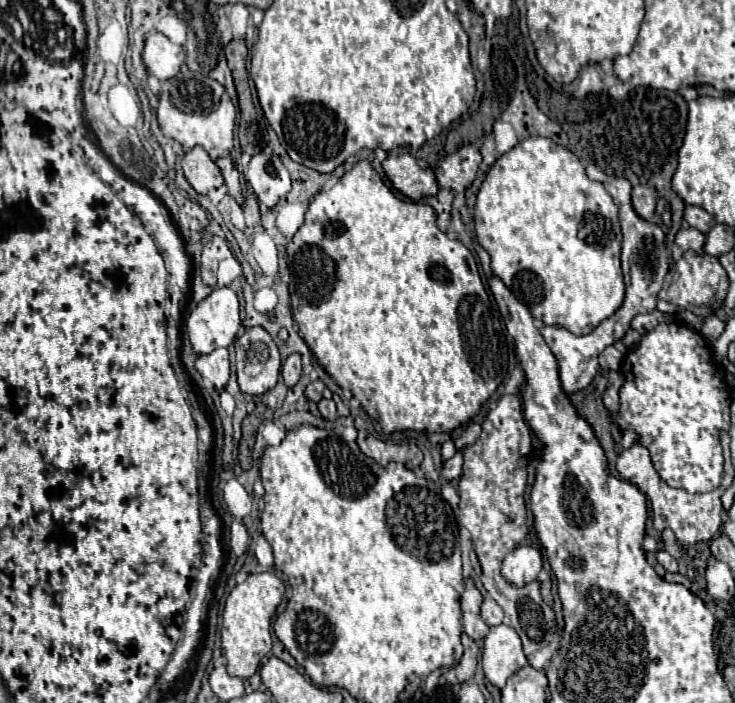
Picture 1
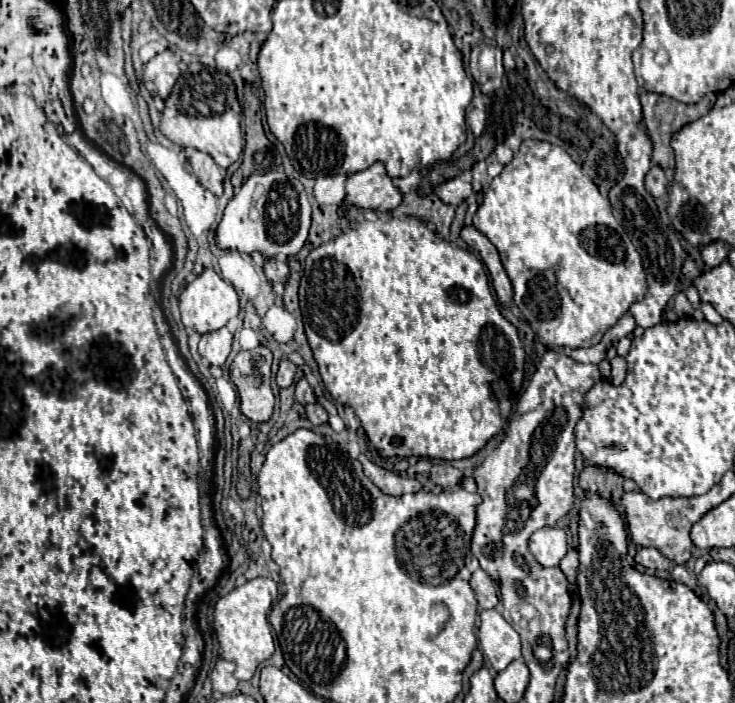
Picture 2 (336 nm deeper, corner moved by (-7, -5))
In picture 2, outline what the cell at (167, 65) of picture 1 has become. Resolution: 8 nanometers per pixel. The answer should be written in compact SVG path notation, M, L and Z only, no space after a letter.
M166 49L164 53L158 53L154 59L150 59L144 67L144 79L142 79L146 89L150 93L166 99L172 91L170 83L176 83L176 79L180 77L178 63L180 63L180 57L170 49Z

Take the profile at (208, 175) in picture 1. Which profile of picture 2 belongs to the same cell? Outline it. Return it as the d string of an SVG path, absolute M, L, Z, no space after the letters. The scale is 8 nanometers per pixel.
M192 151L192 153L190 153L190 165L192 165L192 171L194 171L194 175L198 177L200 185L220 197L220 195L222 195L224 173L222 173L220 167L214 163L214 159L212 159L208 153Z

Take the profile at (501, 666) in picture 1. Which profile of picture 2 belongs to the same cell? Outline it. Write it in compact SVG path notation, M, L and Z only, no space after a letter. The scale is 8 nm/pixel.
M496 609L480 613L478 641L498 673L504 671L504 667L508 667L512 661L522 659L520 635L512 629L510 623L506 623L506 619Z

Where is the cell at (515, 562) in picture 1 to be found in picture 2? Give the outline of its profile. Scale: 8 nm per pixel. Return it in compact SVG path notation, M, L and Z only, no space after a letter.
M544 527L530 537L528 547L542 567L556 567L566 555L566 533L558 527Z

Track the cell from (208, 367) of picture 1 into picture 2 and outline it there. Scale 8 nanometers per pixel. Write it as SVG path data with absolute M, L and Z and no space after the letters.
M222 327L220 331L214 331L214 333L206 333L202 339L200 339L200 345L198 345L198 351L200 355L210 363L210 365L216 365L216 367L224 367L228 355L230 355L230 347L232 347L232 333Z

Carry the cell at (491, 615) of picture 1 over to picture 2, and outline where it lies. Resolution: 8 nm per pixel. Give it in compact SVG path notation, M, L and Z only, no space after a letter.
M478 569L478 571L472 573L470 585L472 585L474 593L476 593L476 599L478 599L480 609L498 609L500 607L494 581L482 569Z

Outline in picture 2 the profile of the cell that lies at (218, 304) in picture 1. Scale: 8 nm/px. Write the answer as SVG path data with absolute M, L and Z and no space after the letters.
M204 269L200 277L196 277L186 289L180 293L180 313L182 313L182 325L192 327L196 333L212 333L220 327L226 327L226 323L236 317L240 311L240 297L232 283L224 281L216 271Z

